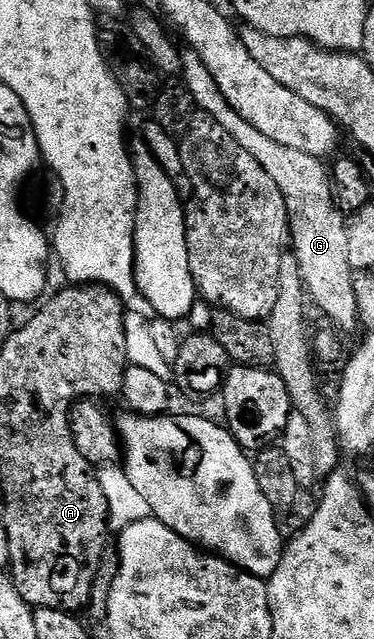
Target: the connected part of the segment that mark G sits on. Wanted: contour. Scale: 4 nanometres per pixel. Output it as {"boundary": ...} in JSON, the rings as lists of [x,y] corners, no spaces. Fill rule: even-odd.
{"boundary":[[[187,49],[182,55],[181,81],[192,92],[195,107],[205,117],[211,118],[272,180],[276,180],[276,188],[284,196],[286,211],[290,217],[289,241],[294,241],[292,253],[298,262],[302,283],[306,286],[309,301],[323,310],[325,317],[338,327],[339,331],[355,329],[358,321],[356,312],[356,294],[352,292],[352,284],[356,271],[348,264],[348,232],[346,231],[347,215],[336,204],[334,199],[334,183],[327,163],[316,156],[308,156],[308,152],[299,152],[297,148],[287,148],[284,144],[276,144],[269,136],[264,136],[244,120],[236,112],[228,100],[224,100],[224,92],[216,88],[216,80],[212,80],[212,72],[204,68],[204,60],[196,56],[196,52]]]}

